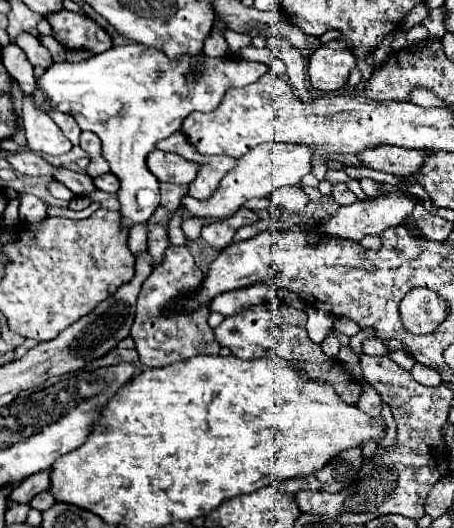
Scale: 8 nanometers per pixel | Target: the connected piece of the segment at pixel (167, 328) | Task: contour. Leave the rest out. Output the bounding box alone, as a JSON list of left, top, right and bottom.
[131,254,221,366]

